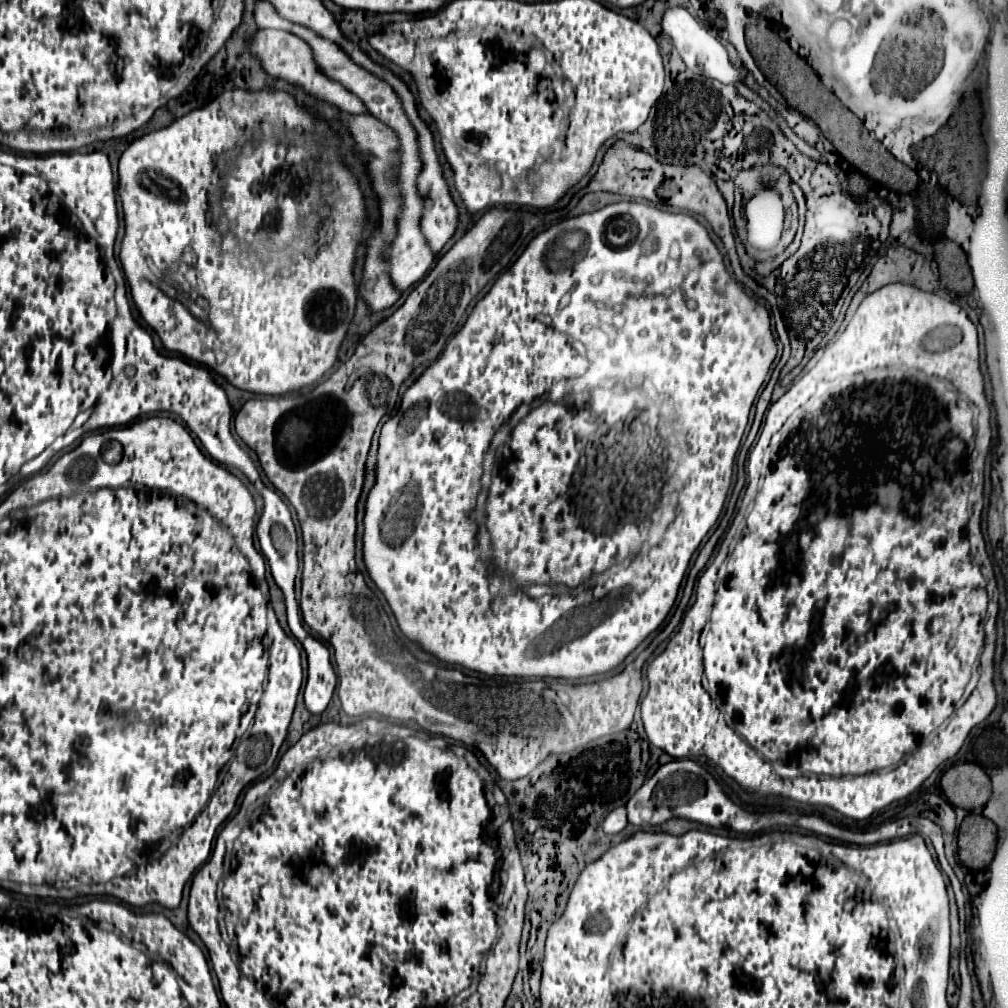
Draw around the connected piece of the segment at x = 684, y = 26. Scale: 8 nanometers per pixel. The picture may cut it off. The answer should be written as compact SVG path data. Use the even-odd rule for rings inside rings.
M673 6L673 8L667 8L663 18L661 18L661 30L665 36L671 38L675 50L679 52L681 60L685 62L685 66L701 76L707 76L707 78L713 78L713 80L719 80L723 84L729 84L729 82L739 82L741 76L739 72L735 70L735 66L729 62L729 56L727 56L727 50L723 48L723 44L713 38L705 28L701 28L693 16L681 8L681 6Z

